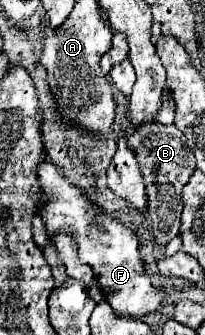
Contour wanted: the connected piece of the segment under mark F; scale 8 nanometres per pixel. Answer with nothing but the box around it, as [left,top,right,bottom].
[38,163,166,317]

